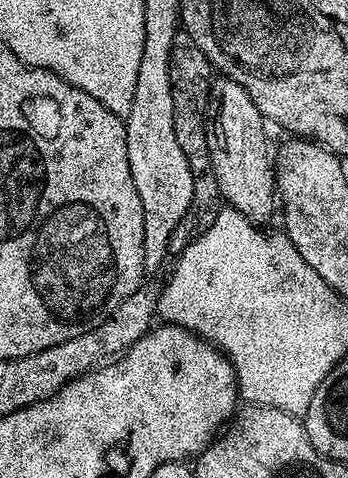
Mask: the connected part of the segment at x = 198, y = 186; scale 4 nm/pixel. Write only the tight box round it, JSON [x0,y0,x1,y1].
[169,36,223,255]

